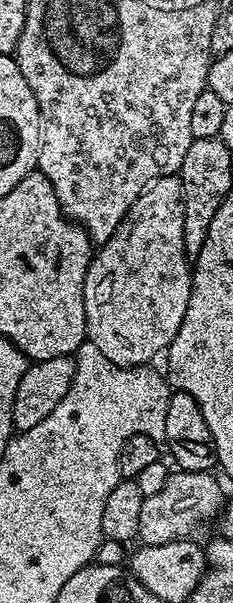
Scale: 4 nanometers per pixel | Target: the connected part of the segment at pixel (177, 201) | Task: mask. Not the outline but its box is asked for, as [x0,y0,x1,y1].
[83,175,193,367]

